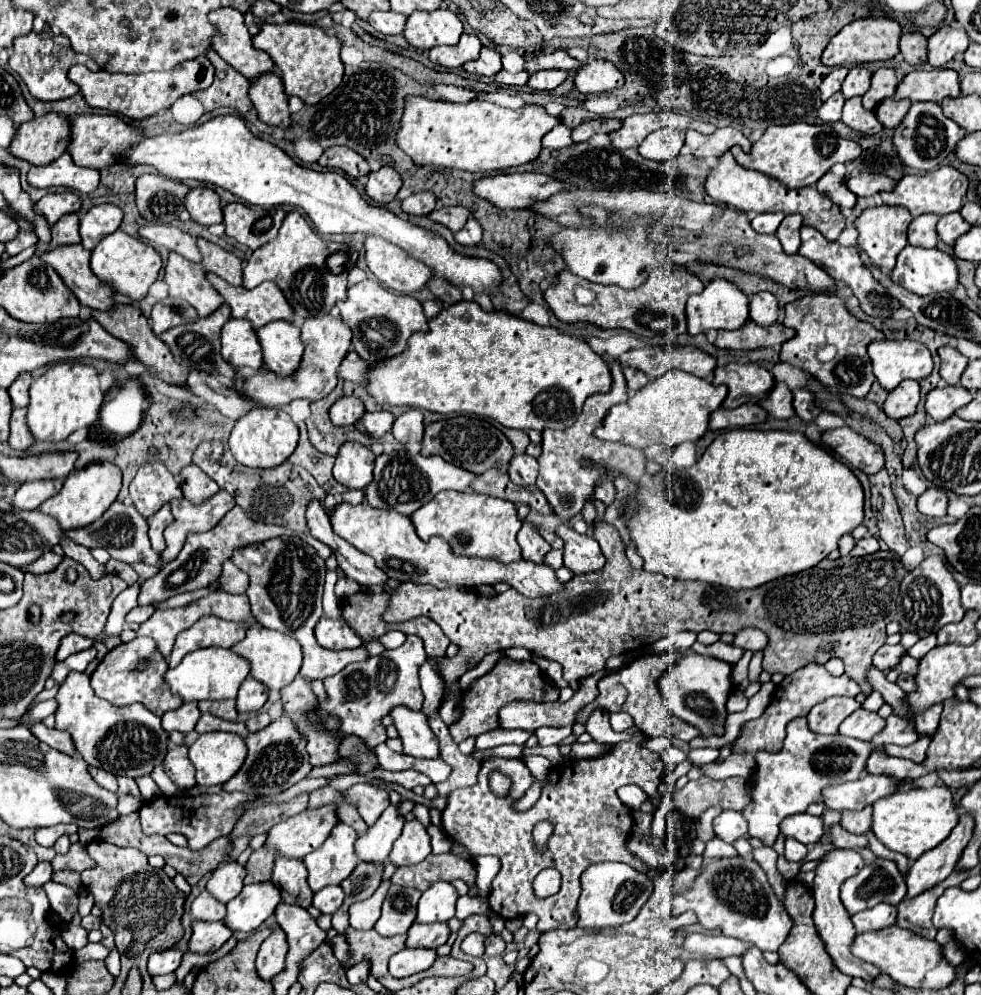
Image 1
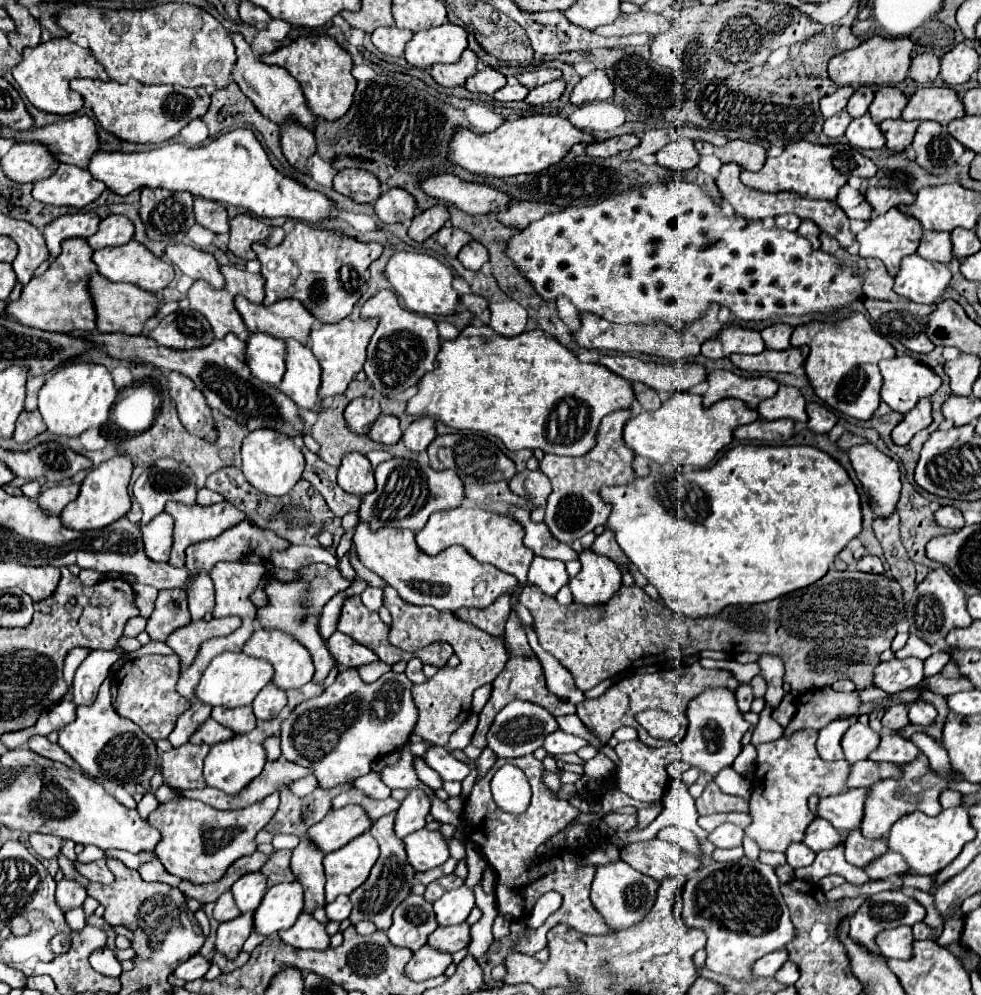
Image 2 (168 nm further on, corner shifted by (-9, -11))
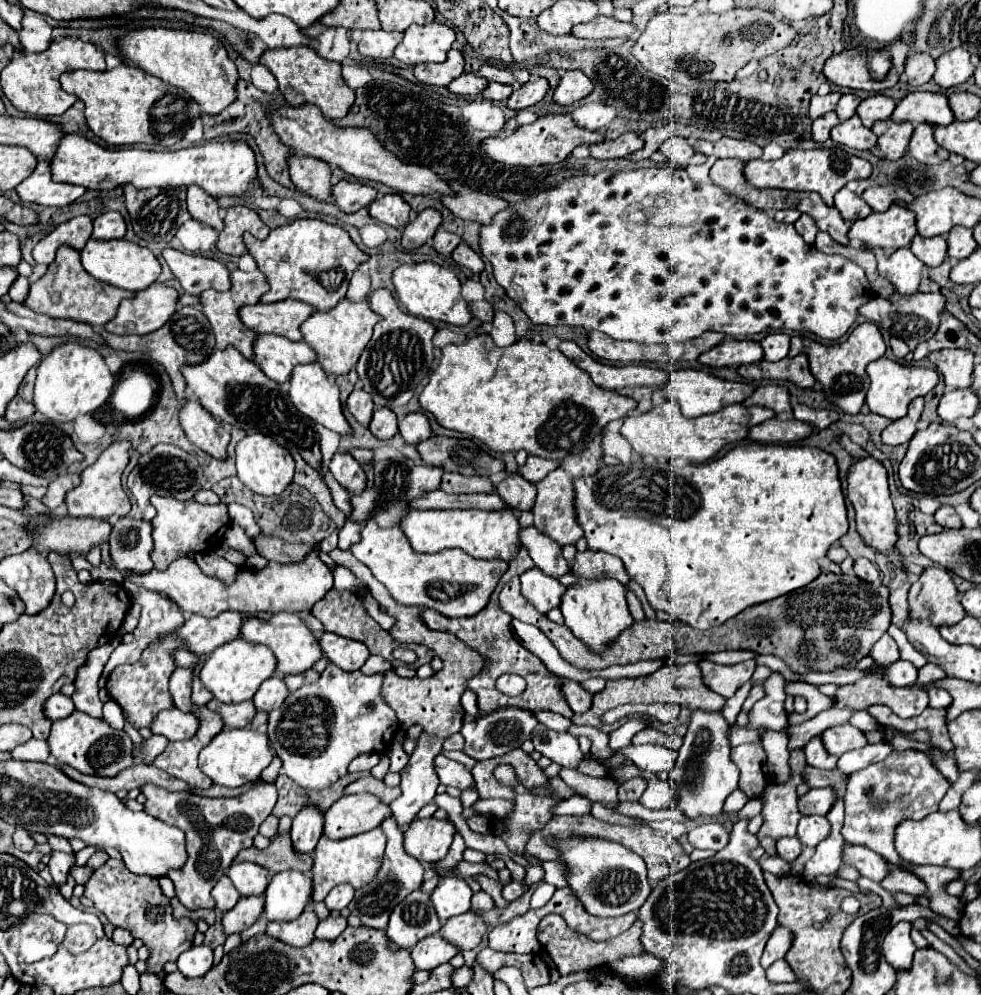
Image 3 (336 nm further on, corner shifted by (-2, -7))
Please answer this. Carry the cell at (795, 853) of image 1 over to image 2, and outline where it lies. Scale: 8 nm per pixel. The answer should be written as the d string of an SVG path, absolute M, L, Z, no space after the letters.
M796 842L796 844L790 844L788 850L786 850L786 858L788 858L788 864L796 870L796 868L804 868L804 866L810 866L812 860L814 860L814 852L810 848L806 848L802 842Z

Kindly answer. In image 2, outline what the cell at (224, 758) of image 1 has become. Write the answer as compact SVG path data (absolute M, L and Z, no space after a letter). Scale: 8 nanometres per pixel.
M236 736L210 748L204 758L206 784L226 794L238 794L264 768L266 752L262 744L250 742L246 736Z

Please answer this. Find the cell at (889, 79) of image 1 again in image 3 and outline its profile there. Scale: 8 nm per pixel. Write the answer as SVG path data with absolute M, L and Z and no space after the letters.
M875 94L865 98L859 106L857 106L857 116L861 118L863 126L871 128L875 122L879 120L887 120L891 118L891 112L895 108L895 102L883 94Z

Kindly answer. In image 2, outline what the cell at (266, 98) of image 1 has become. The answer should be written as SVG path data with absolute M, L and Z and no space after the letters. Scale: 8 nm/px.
M286 120L284 124L280 124L280 146L286 160L300 172L304 170L306 158L316 152L314 134L306 130L302 124L292 120Z

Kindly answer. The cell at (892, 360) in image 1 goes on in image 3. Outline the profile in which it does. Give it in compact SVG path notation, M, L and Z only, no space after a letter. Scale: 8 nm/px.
M879 358L879 360L871 362L867 366L867 374L871 378L871 386L869 386L865 402L873 414L885 416L889 420L899 420L901 416L905 416L909 402L917 396L925 396L929 390L933 390L933 386L939 380L937 372L931 368L903 366L903 364L897 364L893 360L887 360L887 358Z

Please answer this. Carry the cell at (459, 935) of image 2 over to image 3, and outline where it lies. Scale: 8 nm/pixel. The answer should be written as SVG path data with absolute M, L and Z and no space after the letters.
M471 910L461 916L449 918L441 928L441 936L445 936L445 940L449 940L451 944L457 944L457 948L461 950L471 950L479 946L485 932L487 932L485 920L481 918L481 914Z

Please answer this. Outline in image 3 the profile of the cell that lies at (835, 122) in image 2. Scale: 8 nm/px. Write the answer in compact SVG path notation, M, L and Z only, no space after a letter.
M829 112L829 114L823 114L821 118L813 120L813 140L815 142L825 142L829 140L829 132L833 126L839 124L839 118L835 112Z

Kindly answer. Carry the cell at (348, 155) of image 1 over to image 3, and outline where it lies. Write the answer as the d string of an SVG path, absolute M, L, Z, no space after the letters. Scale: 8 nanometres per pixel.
M341 180L339 184L333 186L333 196L335 196L335 204L343 210L343 212L357 212L361 208L367 208L377 192L371 186L365 184L357 184L357 182L347 182Z

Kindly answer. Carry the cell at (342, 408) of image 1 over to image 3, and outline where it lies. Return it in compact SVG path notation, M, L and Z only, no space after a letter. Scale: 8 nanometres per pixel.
M355 388L347 398L347 408L357 418L357 422L369 426L369 420L373 416L373 400L365 390Z

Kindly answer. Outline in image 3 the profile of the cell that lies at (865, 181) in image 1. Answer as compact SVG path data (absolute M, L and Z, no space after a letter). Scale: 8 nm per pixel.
M873 186L863 192L863 200L873 208L873 212L885 212L895 202L913 202L915 196L905 188L893 188L893 186Z

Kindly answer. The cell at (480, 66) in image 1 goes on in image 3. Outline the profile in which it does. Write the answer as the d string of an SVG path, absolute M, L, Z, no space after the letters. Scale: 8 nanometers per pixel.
M461 74L459 80L453 80L447 90L453 94L461 94L461 96L477 96L483 92L483 88L489 82L477 74Z

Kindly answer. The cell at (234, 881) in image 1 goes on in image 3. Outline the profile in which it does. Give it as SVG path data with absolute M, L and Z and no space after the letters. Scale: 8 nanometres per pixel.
M239 862L233 864L227 872L235 888L241 892L241 896L257 896L263 894L269 884L269 870L265 870L259 864L253 862Z

